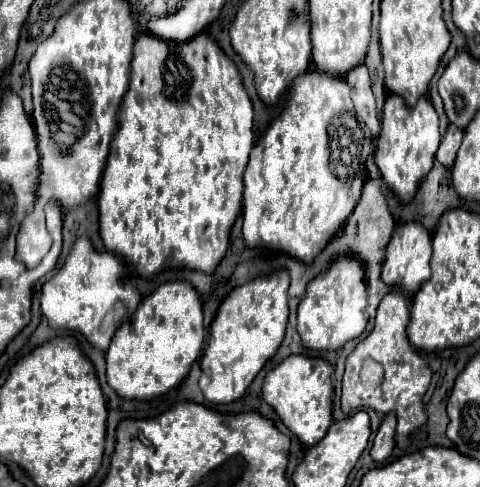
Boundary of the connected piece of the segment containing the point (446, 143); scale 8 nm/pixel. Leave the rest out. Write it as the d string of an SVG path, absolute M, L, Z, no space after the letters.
M449 124L445 136L443 136L441 144L439 144L439 150L437 150L437 160L439 160L443 166L447 166L447 168L453 166L455 154L457 154L459 144L461 144L461 138L463 138L463 130L457 128L457 126L453 126L453 124Z

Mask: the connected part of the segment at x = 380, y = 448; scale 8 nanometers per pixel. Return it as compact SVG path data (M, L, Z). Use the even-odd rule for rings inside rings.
M389 412L385 416L385 420L381 422L381 428L379 428L375 442L373 442L373 448L371 448L371 458L375 462L381 462L391 454L391 450L395 446L395 428L397 428L395 412Z

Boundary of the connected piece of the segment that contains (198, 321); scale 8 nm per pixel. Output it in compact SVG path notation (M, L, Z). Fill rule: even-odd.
M187 280L161 284L143 298L135 314L123 322L107 348L107 382L121 398L151 400L173 386L187 374L191 364L201 356L205 344L203 304L199 292Z

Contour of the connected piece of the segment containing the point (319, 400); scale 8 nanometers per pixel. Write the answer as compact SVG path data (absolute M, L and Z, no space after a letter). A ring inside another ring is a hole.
M303 354L287 356L279 366L275 366L263 382L263 400L277 412L283 424L301 440L303 446L317 444L329 430L333 422L333 366L323 358L309 358Z

